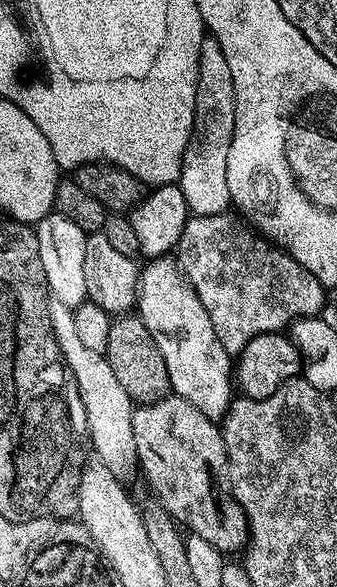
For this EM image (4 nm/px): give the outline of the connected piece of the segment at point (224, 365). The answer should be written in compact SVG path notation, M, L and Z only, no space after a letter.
M174 257L150 259L145 265L137 279L135 310L167 364L170 391L195 404L209 418L224 419L235 397L235 366L211 324L211 316L207 316L207 308L203 308L203 300Z

